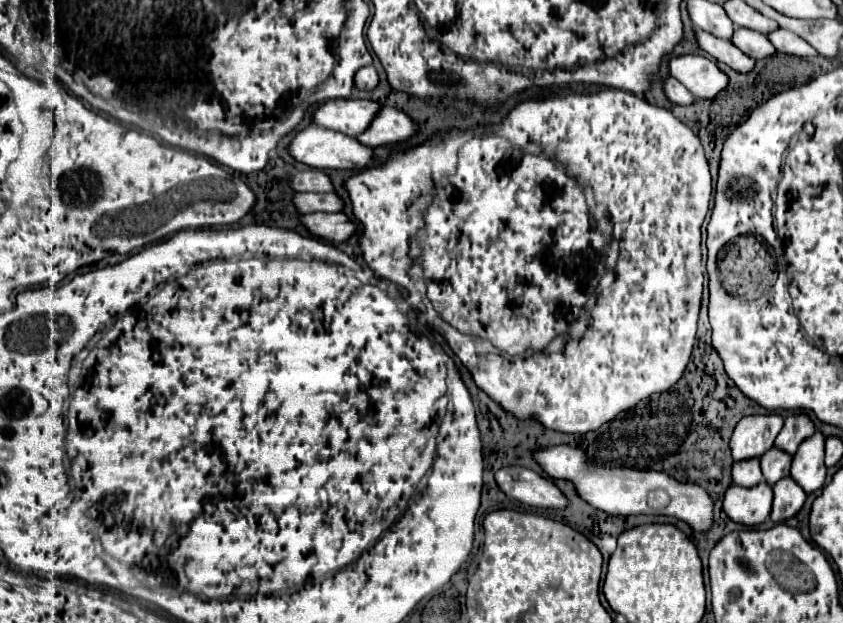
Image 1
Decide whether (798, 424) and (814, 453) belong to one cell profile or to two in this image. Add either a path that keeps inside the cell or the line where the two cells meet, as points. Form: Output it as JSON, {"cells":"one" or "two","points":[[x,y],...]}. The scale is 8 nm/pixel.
{"cells":"two","points":[[793,454],[796,453],[796,451],[798,450],[800,443],[804,441],[804,439],[811,437],[815,433],[815,430]]}

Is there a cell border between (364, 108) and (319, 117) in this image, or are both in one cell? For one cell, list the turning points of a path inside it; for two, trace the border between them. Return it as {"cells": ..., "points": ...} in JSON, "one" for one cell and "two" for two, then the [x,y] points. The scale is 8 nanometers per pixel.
{"cells":"one","points":[[344,119]]}

